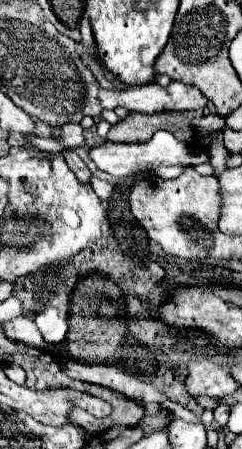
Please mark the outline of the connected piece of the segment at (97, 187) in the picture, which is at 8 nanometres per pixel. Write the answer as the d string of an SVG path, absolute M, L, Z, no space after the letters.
M92 177L90 185L92 185L94 193L96 193L100 199L108 199L108 197L112 195L112 191L114 191L114 187L112 187L108 181L102 181L102 179L98 179L98 177Z

